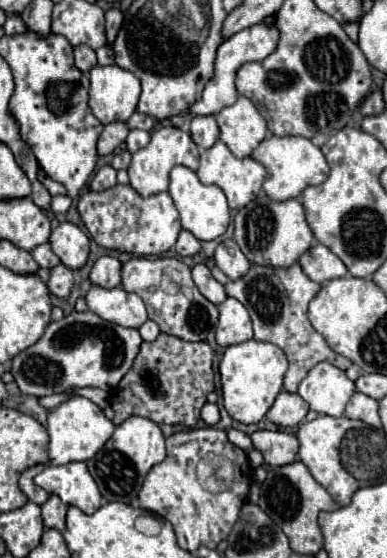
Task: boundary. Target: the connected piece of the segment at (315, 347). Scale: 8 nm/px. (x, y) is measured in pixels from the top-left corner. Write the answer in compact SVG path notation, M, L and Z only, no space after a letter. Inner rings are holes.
M254 264L246 276L240 280L226 284L226 294L240 300L254 324L254 340L272 342L284 350L288 356L288 370L284 376L284 390L296 392L300 380L308 374L312 366L318 362L330 362L342 370L346 370L352 362L340 354L336 354L326 340L312 328L308 320L308 304L318 294L320 284L312 282L300 268L300 264L292 264L288 268L272 268Z

